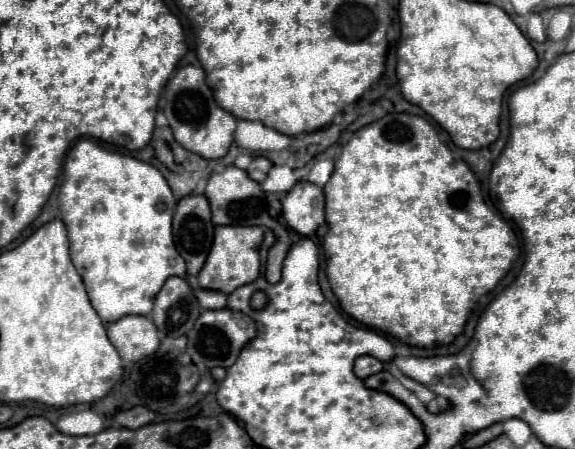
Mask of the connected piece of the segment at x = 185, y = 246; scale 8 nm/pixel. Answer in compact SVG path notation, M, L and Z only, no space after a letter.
M204 195L182 197L176 205L172 231L176 249L186 261L188 275L198 275L212 247L214 233L208 199Z

